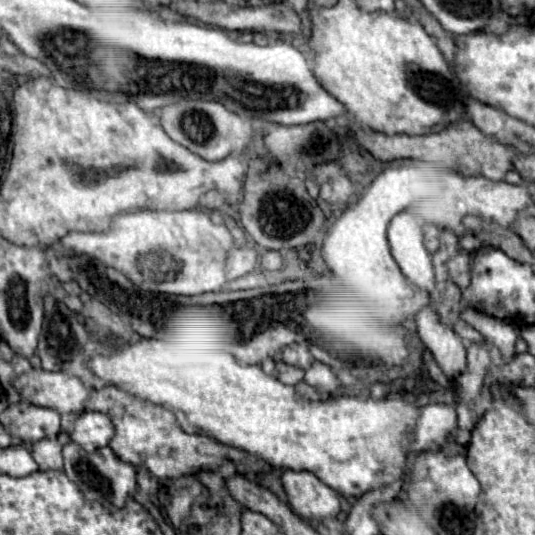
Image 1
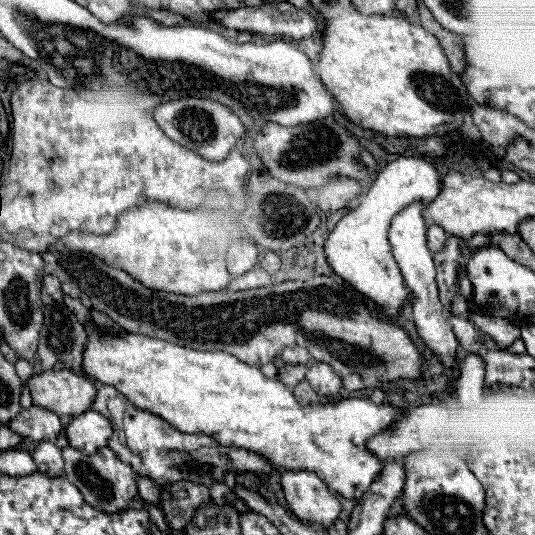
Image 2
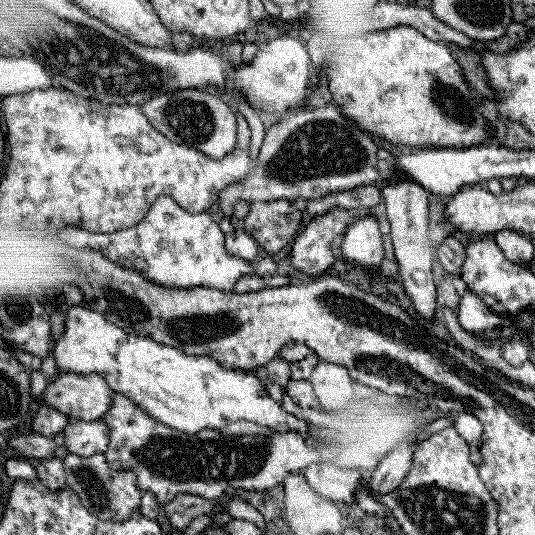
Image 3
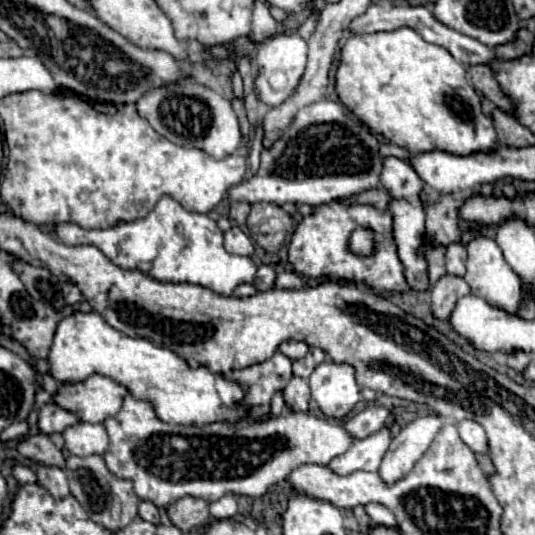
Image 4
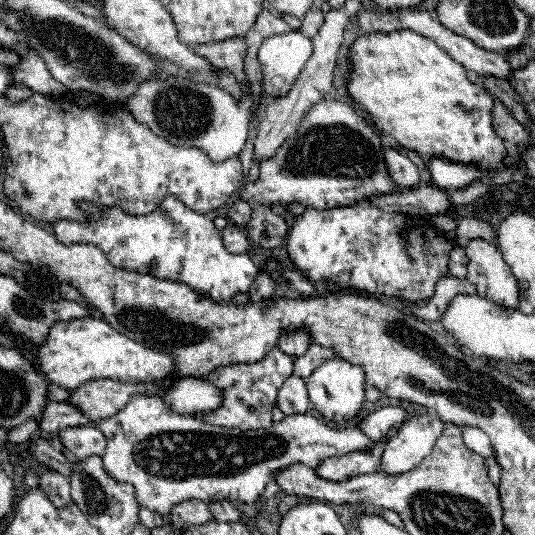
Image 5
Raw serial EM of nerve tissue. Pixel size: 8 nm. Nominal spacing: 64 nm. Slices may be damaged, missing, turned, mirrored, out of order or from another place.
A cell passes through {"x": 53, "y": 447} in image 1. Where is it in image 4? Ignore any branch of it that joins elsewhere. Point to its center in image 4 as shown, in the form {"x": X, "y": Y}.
{"x": 54, "y": 479}

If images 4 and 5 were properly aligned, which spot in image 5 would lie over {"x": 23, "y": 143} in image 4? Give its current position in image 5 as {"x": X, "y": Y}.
{"x": 23, "y": 143}

